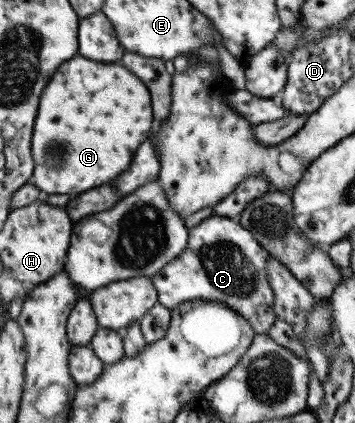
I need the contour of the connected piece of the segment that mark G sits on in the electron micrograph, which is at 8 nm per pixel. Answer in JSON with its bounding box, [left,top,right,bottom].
[31,56,152,196]

